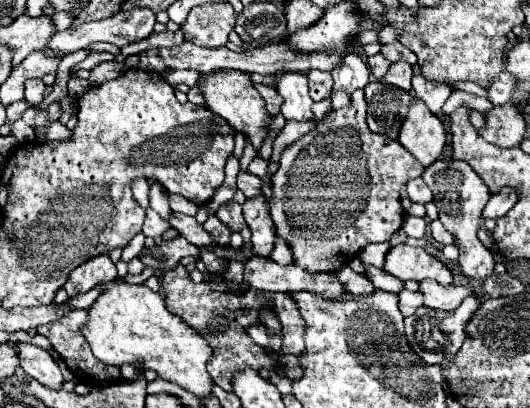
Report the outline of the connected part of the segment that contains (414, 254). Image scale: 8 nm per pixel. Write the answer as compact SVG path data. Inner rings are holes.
M405 243L391 247L385 259L385 271L401 281L413 279L419 283L423 279L433 279L441 285L453 283L453 273L437 257L421 247L409 247Z

